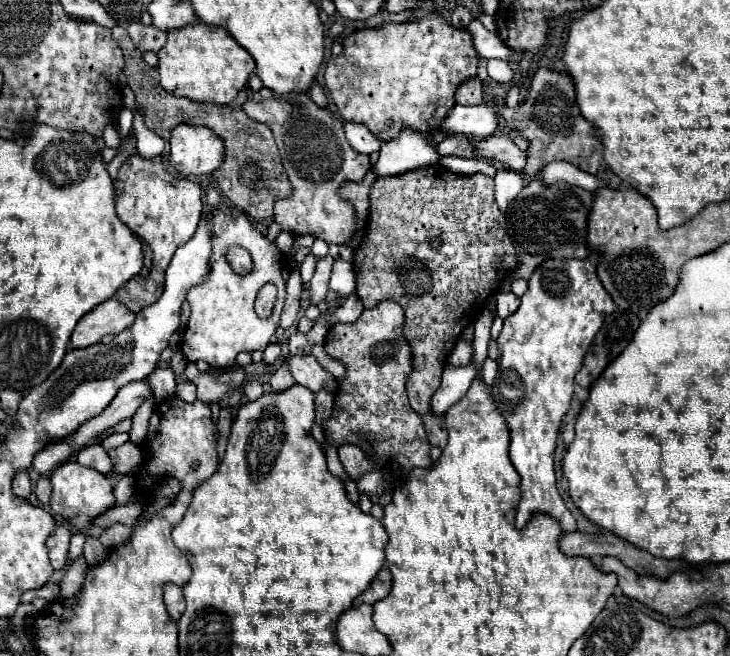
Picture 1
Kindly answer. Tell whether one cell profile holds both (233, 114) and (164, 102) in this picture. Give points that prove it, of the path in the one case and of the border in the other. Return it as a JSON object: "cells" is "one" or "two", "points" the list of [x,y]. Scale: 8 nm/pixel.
{"cells":"one","points":[[199,108]]}

